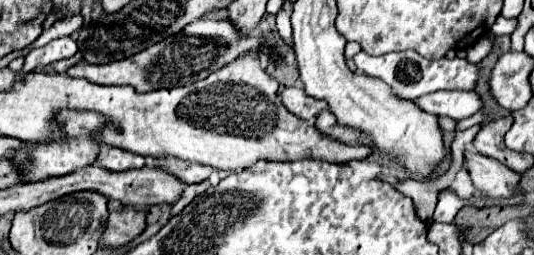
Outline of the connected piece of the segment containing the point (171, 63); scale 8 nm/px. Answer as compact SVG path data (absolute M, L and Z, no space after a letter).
M195 20L187 28L183 28L179 34L173 34L171 38L165 38L163 42L157 42L155 46L149 46L131 58L123 58L119 62L109 62L109 64L99 64L99 66L79 62L71 66L67 74L71 78L85 78L101 86L127 84L127 86L133 86L137 92L151 92L151 90L161 90L161 88L185 86L195 80L207 78L211 72L233 62L239 54L259 48L261 44L263 40L255 36L239 38L239 32L227 20Z

